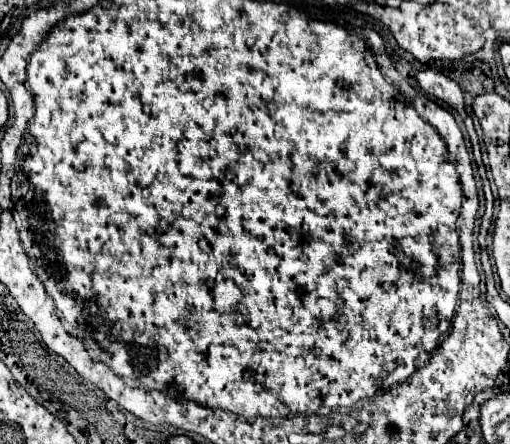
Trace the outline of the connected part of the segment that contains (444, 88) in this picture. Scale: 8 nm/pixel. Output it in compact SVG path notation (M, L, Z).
M432 68L418 72L418 74L416 74L416 80L418 80L420 88L422 88L426 94L430 94L430 96L434 96L434 98L442 98L442 102L446 102L448 106L456 108L462 118L468 116L466 106L464 106L462 88L460 88L454 80L446 78L442 72L432 70Z

